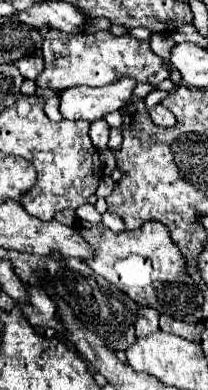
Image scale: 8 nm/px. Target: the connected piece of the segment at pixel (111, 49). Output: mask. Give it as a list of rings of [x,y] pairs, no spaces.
[[[48,30],[44,42],[44,70],[36,78],[40,88],[66,90],[72,86],[106,86],[118,80],[118,76],[134,76],[138,82],[160,84],[170,76],[164,60],[150,50],[148,40],[134,36],[114,36],[110,30],[94,34],[64,34]]]

